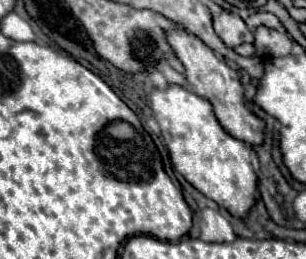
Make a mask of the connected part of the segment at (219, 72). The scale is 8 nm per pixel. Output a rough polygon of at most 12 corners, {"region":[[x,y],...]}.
{"region":[[181,27],[167,41],[191,91],[221,127],[251,147],[265,121],[245,105],[239,73]]}

